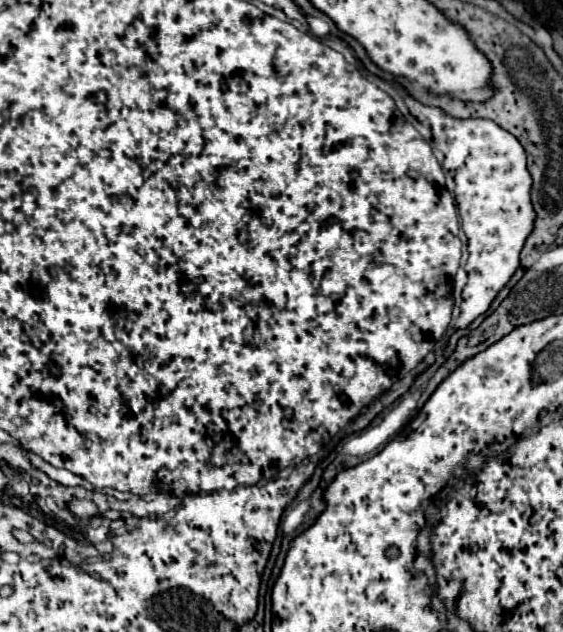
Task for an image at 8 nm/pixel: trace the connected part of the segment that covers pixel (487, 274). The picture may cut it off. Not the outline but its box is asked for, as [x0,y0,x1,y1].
[403,91,535,329]

